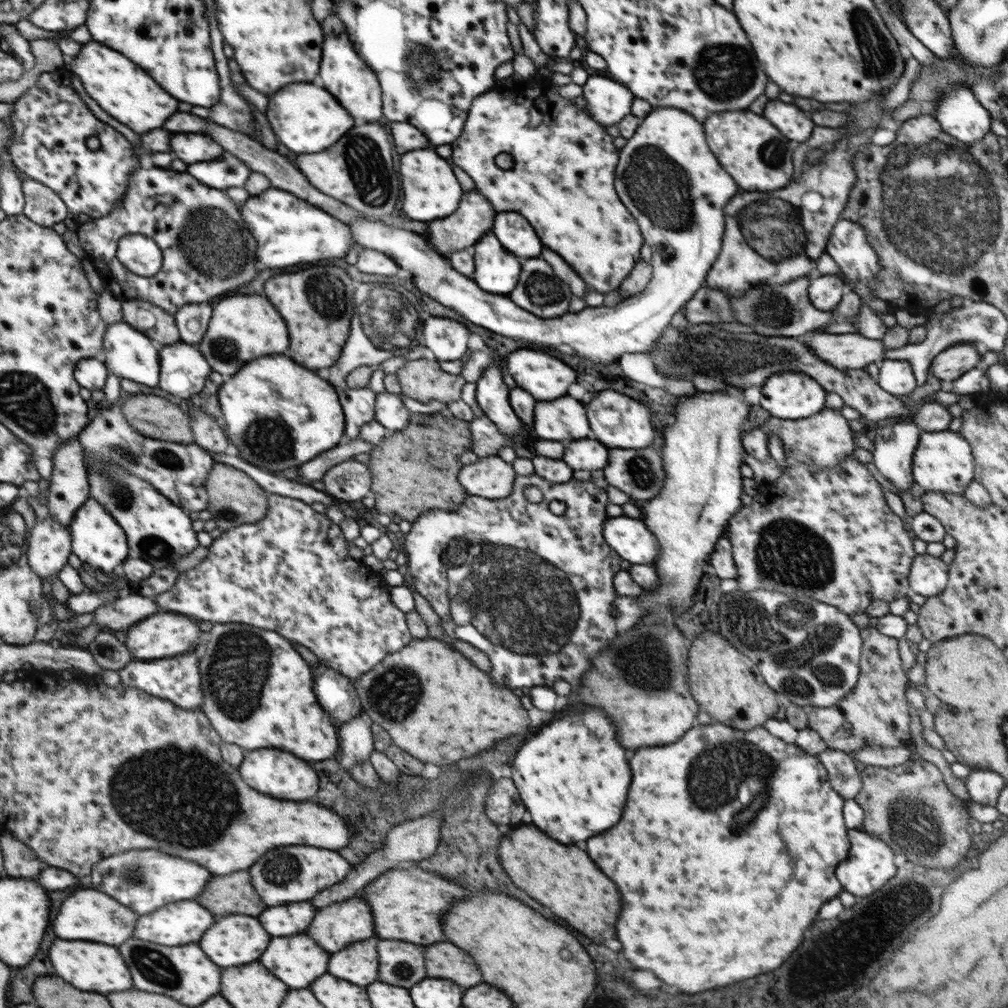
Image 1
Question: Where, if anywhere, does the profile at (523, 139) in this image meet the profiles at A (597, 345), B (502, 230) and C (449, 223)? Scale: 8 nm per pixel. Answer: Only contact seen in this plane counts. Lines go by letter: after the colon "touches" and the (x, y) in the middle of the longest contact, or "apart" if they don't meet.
A: touches (623, 202)
B: touches (527, 221)
C: touches (486, 199)

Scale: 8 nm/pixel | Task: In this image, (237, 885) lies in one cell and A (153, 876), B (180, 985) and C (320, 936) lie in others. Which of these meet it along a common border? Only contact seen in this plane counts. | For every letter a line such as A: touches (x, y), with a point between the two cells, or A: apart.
A: touches (204, 888)
B: apart
C: apart

